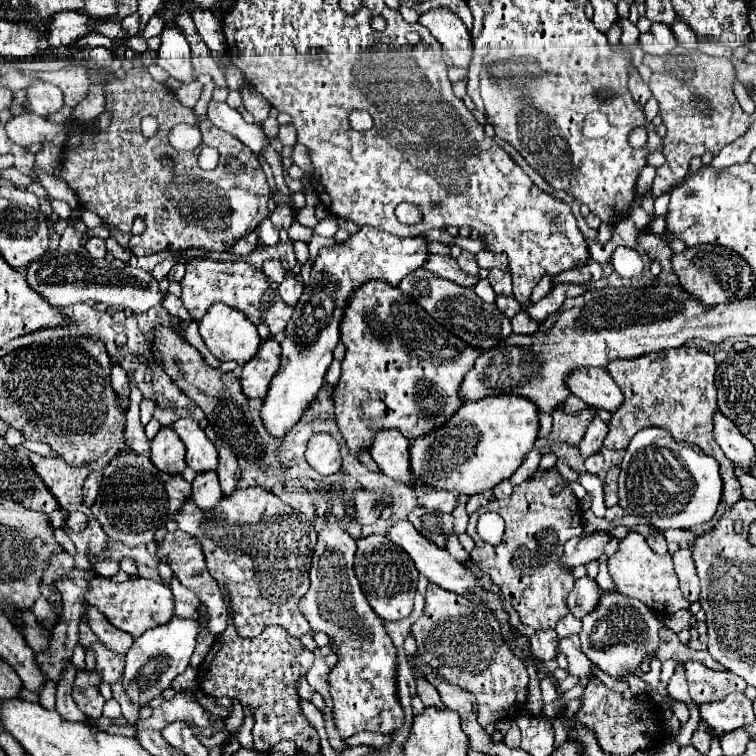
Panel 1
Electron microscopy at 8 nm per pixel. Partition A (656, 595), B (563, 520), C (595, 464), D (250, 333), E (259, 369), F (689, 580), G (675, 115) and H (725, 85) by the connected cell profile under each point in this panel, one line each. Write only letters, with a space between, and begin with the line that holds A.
A
B
C
D
E
F
G H

